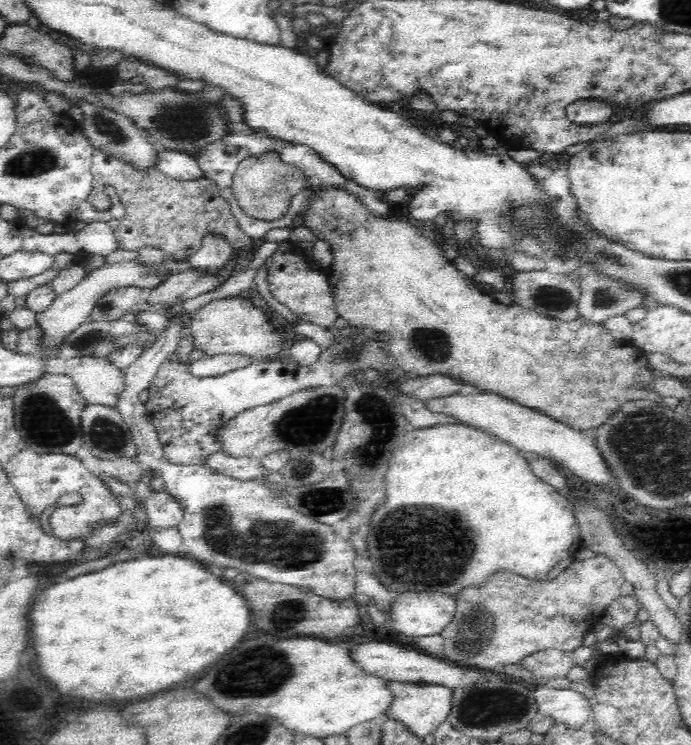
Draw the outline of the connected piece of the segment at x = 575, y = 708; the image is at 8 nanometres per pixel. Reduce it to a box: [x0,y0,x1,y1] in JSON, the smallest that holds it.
[533,681,593,726]

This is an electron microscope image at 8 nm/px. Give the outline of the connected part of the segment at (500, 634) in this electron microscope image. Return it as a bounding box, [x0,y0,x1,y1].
[439,554,624,668]

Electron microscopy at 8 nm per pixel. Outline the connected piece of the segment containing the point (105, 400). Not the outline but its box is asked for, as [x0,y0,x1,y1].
[65,357,122,407]

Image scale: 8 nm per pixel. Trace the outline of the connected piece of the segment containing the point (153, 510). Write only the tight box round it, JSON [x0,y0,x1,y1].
[144,486,185,528]

